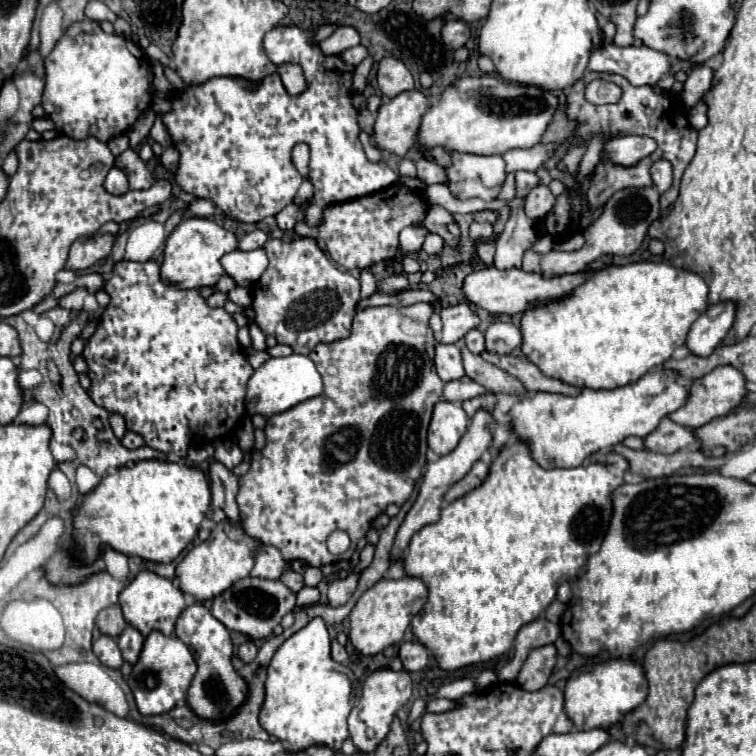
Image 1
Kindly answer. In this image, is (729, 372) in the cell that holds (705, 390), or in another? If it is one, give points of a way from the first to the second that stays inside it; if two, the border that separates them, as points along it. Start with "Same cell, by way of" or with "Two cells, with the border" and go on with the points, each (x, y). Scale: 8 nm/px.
Same cell, by way of (711, 392), (720, 386)

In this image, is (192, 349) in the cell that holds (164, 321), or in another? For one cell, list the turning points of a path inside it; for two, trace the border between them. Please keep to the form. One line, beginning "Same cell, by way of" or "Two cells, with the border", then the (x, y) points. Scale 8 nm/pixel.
Same cell, by way of (175, 332), (193, 347)

